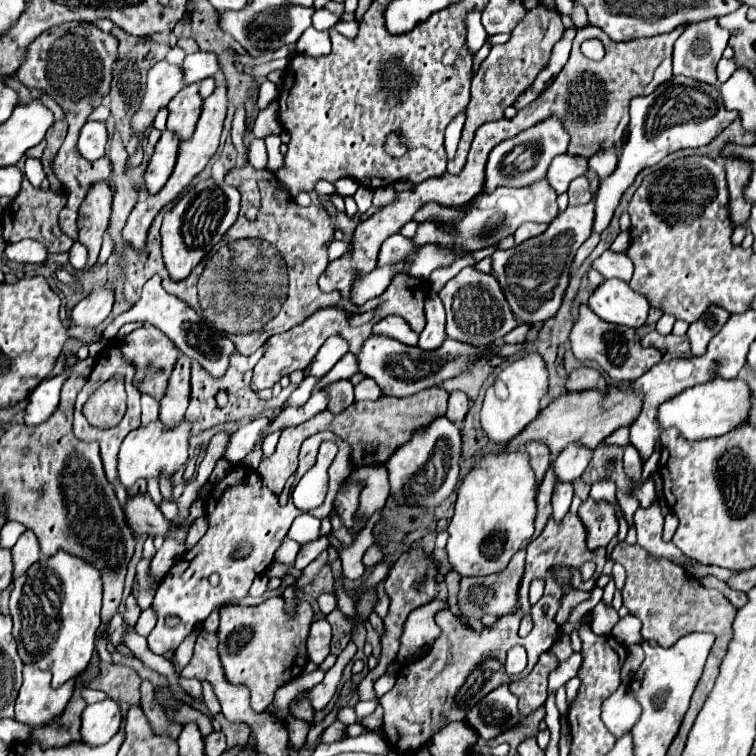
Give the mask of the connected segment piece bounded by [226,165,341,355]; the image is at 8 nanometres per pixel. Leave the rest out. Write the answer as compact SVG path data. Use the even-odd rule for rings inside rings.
M250 165L242 167L242 169L232 169L226 175L226 183L234 185L242 193L240 217L232 229L244 229L244 231L250 229L248 231L250 237L266 239L268 243L276 245L276 249L280 249L280 253L288 265L288 277L290 277L290 291L280 309L280 315L276 315L268 325L264 325L264 329L260 329L260 333L242 333L238 339L236 339L236 335L230 335L232 341L236 343L238 351L242 351L244 355L252 355L256 349L260 349L264 345L264 341L270 335L284 333L290 327L308 319L318 309L334 307L340 303L341 295L338 290L324 295L318 287L318 277L324 273L324 269L330 263L328 253L326 253L326 243L332 239L334 225L330 221L330 215L322 207L318 207L318 205L300 207L294 201L290 201L292 197L284 189L278 187L278 181L274 179L274 175L270 171L260 173L260 171L254 171ZM258 179L264 179L264 201L262 201L260 189L258 189Z

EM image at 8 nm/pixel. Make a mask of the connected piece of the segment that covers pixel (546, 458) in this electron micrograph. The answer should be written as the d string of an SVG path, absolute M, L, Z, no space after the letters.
M536 441L526 443L524 451L528 453L528 457L530 457L530 467L532 467L534 473L536 473L536 485L540 485L540 481L544 479L546 469L550 467L550 451L548 451L546 445L536 443Z

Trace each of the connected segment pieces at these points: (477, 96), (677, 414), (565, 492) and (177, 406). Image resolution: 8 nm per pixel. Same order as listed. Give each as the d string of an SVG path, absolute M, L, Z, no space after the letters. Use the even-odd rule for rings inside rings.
M544 5L534 7L526 13L526 17L514 27L510 39L504 45L494 45L490 55L480 63L474 79L472 79L472 99L466 109L466 123L462 129L462 139L456 151L456 157L448 161L448 171L462 171L474 131L488 123L504 117L504 109L510 107L516 97L532 85L536 79L536 73L548 63L550 51L554 43L562 37L564 25L560 21L560 15L556 9L546 9Z
M716 377L712 383L708 381L702 385L688 387L682 393L674 395L672 399L664 401L658 407L660 433L674 427L686 441L718 437L718 435L724 435L730 427L738 427L740 423L744 423L744 419L748 419L748 411L752 405L750 391L748 391L748 385L744 383L744 379L736 377L736 379L726 381L722 377ZM710 385L712 385L712 389L710 389Z
M556 483L552 495L552 507L554 507L552 517L556 523L564 519L564 515L570 509L570 503L572 503L572 483Z
M180 357L168 381L168 391L160 401L160 423L164 429L176 427L188 409L190 399L190 359Z

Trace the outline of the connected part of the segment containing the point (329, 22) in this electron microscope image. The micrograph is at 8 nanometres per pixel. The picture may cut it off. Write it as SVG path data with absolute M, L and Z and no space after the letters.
M318 9L314 15L314 27L316 29L330 29L336 25L336 21L339 21L340 17L340 15L332 14L326 9Z

